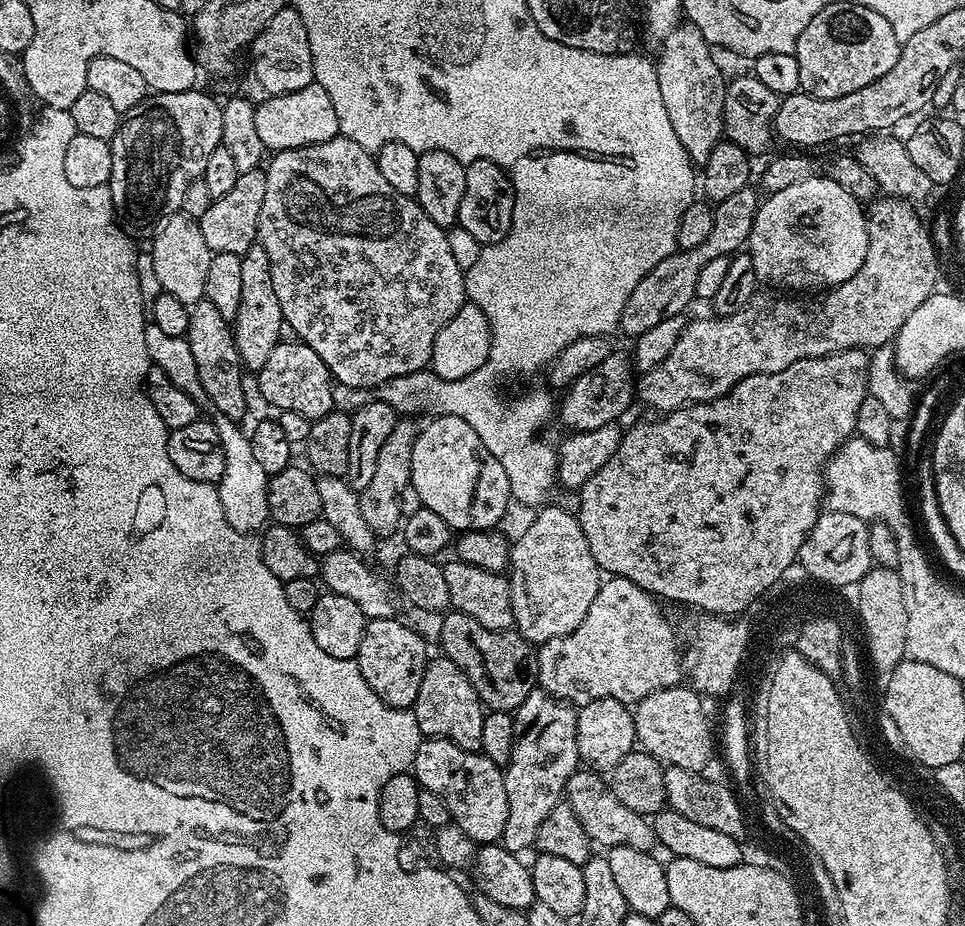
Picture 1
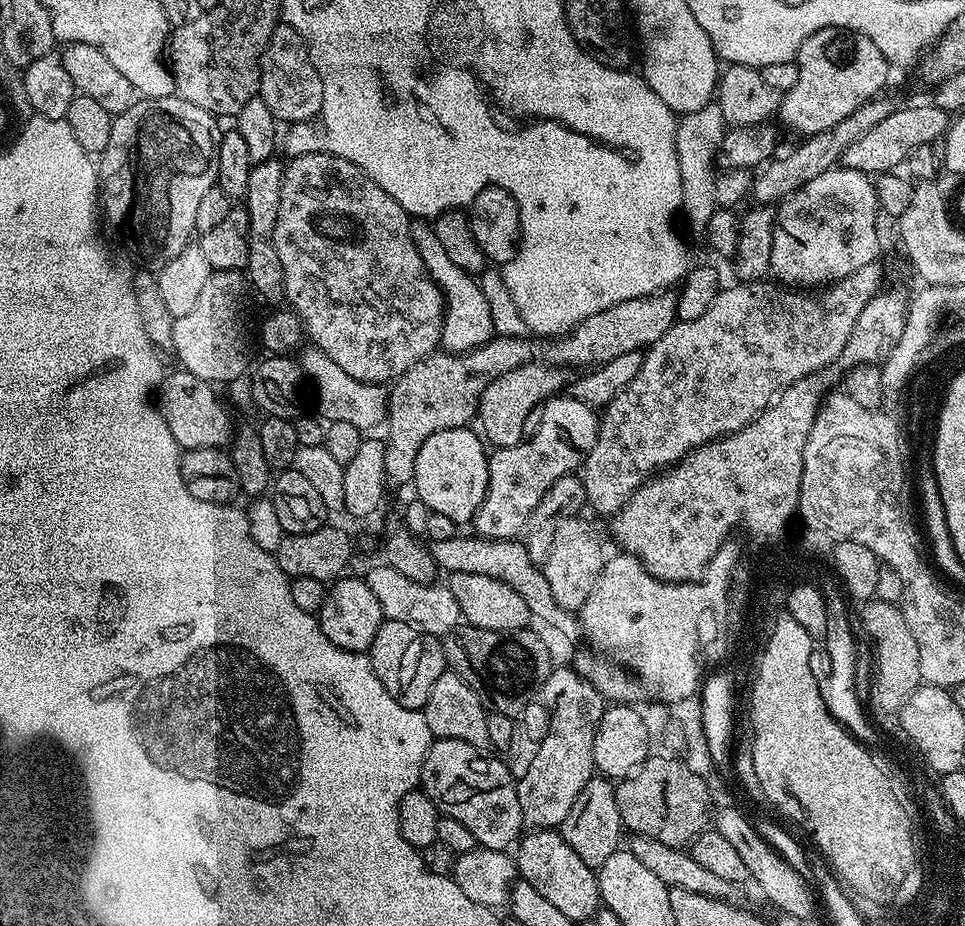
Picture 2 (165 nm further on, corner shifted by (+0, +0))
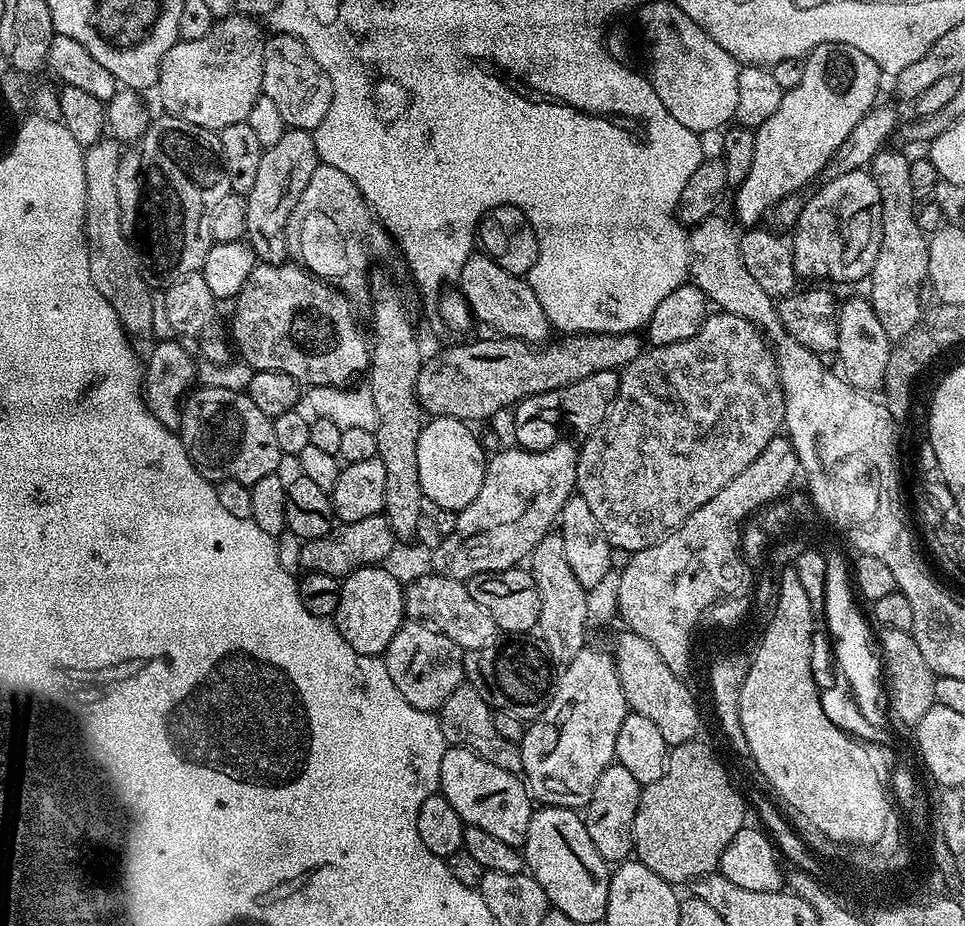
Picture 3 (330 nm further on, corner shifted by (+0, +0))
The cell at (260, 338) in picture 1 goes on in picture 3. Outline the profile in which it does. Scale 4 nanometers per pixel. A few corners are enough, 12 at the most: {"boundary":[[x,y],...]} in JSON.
{"boundary":[[316,137],[267,145],[246,194],[257,261],[289,259],[288,219],[318,167]]}

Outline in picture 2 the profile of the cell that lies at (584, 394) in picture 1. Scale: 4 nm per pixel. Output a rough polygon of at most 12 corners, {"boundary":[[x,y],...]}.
{"boundary":[[544,401],[540,425],[489,455],[470,521],[485,540],[519,537],[546,490],[598,438],[597,409]]}

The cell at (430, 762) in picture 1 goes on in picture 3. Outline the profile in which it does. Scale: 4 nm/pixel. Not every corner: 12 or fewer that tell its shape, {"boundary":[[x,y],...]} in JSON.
{"boundary":[[442,754],[439,795],[467,827],[523,845],[534,801],[517,773]]}

